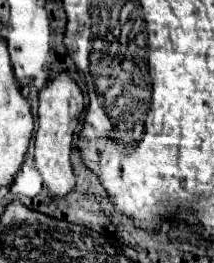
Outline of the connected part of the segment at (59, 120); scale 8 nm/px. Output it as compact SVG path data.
M67 71L57 73L57 77L47 81L47 85L39 91L39 127L35 135L35 165L43 177L43 185L51 191L53 197L67 195L75 185L71 153L73 153L73 135L79 125L79 117L83 109L85 109L83 93Z

